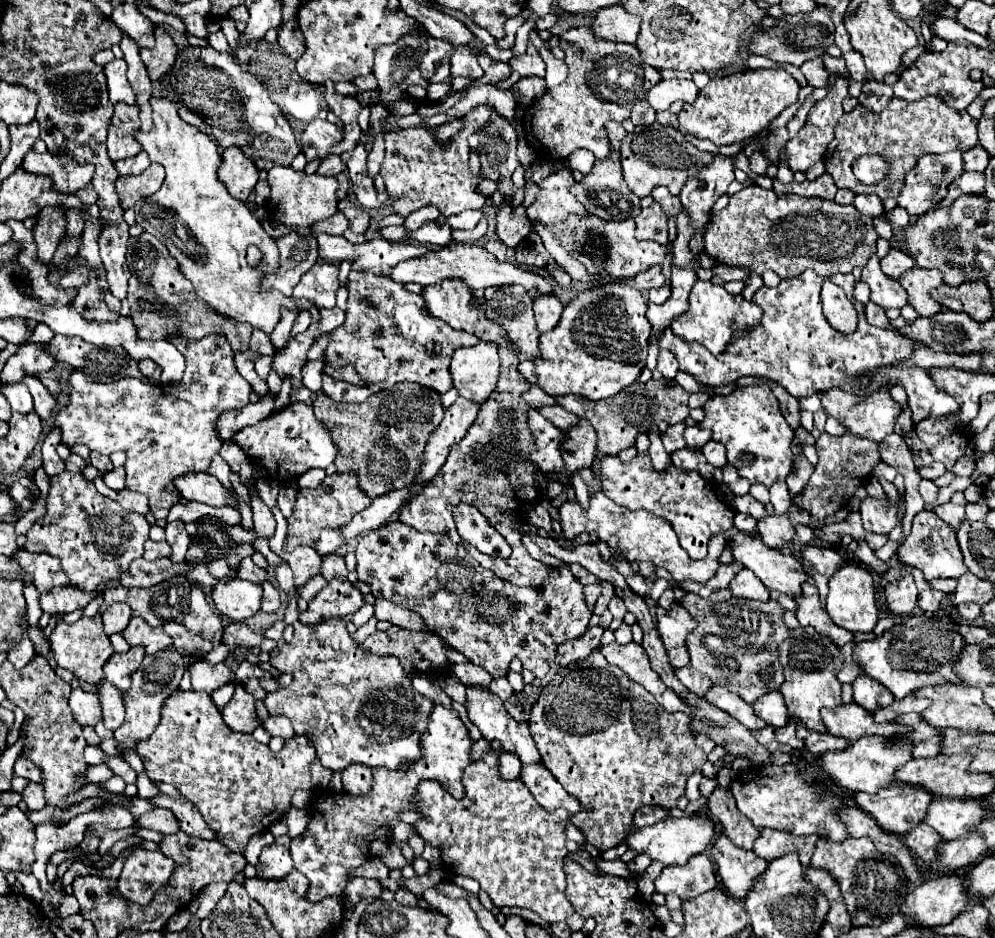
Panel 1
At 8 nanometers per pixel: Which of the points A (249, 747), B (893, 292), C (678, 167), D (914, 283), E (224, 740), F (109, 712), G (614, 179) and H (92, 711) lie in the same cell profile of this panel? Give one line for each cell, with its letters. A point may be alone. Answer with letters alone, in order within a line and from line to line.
A E
B
C
D
F
G
H

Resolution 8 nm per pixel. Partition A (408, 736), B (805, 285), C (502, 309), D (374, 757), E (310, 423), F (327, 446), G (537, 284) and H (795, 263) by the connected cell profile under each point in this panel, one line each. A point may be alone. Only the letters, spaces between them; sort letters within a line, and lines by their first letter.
A D
B
C
E F
G
H

